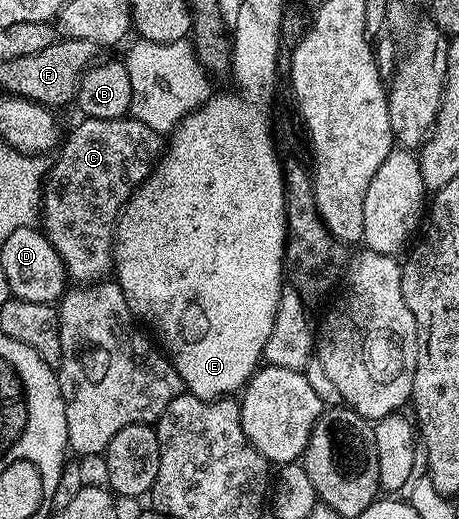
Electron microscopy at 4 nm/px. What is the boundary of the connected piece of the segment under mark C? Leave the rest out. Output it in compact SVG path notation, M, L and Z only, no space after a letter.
M133 117L121 119L83 118L70 131L70 136L60 143L62 152L52 163L46 176L42 193L40 227L56 253L63 259L66 274L75 284L85 285L105 280L114 266L114 224L122 214L126 202L134 195L134 190L146 182L164 151L164 139L144 121Z

